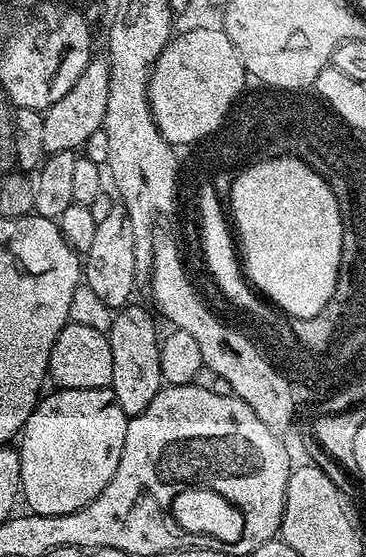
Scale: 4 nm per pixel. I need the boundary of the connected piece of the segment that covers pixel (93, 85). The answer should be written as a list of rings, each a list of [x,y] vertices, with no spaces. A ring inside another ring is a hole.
[[[96,55],[89,61],[86,71],[78,75],[78,83],[74,83],[58,103],[43,110],[42,147],[45,154],[70,153],[85,145],[88,137],[103,126],[106,95],[110,95],[110,67],[107,56]]]

